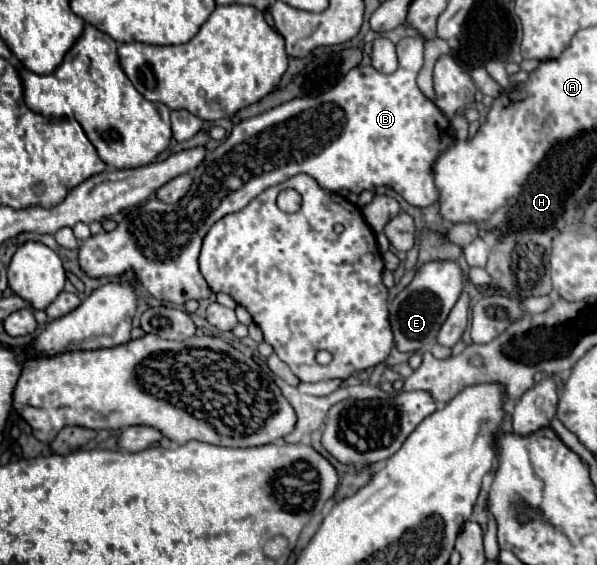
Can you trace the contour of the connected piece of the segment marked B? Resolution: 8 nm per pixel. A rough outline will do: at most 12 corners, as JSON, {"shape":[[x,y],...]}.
{"shape":[[356,66],[316,98],[242,120],[192,172],[78,248],[172,304],[208,298],[206,232],[302,172],[436,204],[456,142],[398,70]]}

